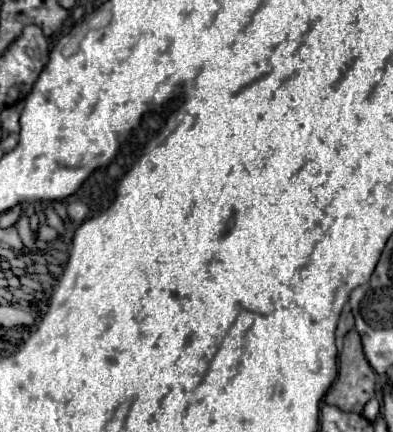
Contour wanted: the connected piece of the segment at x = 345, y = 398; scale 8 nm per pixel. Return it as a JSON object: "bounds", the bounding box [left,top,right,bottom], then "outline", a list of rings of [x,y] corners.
{"bounds":[325,329,375,413],"outline":[[[353,329],[345,335],[343,349],[339,353],[339,375],[333,387],[325,395],[325,403],[339,407],[341,411],[361,413],[365,403],[375,391],[375,371],[363,355],[361,337]]]}

